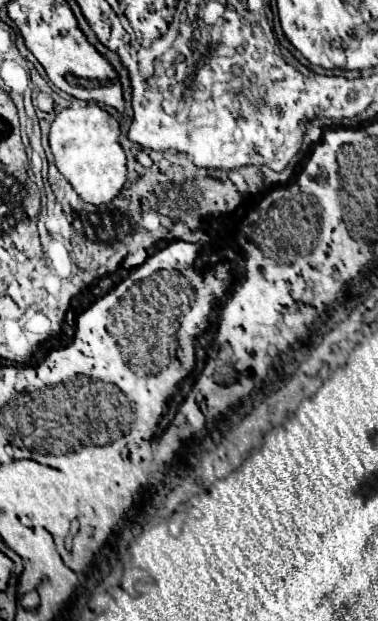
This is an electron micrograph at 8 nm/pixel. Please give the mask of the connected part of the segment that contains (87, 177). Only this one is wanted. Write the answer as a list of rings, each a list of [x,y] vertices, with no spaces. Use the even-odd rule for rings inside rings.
[[[98,105],[62,109],[50,127],[48,141],[54,165],[86,203],[110,203],[126,181],[126,155],[118,145],[118,133],[118,121]]]

